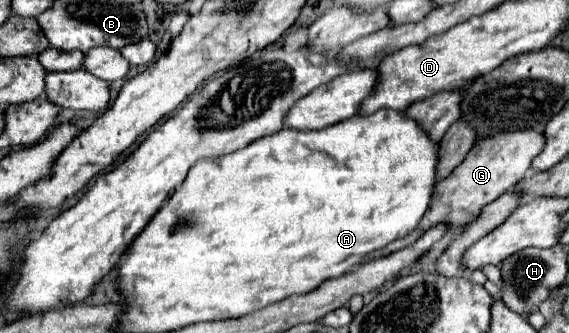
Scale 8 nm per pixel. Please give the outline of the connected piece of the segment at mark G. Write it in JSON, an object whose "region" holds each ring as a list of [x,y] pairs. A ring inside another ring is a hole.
{"region":[[[528,130],[528,132],[506,132],[504,136],[494,136],[494,138],[482,140],[480,144],[476,144],[468,152],[464,162],[448,178],[444,178],[442,182],[438,182],[434,186],[430,206],[424,214],[424,220],[420,220],[420,224],[416,226],[414,234],[404,236],[400,240],[394,240],[392,244],[388,244],[382,250],[370,252],[366,260],[388,256],[394,250],[404,248],[404,246],[412,244],[414,240],[418,240],[422,232],[426,232],[438,224],[446,224],[448,228],[464,228],[466,224],[470,224],[472,220],[478,218],[478,214],[482,212],[484,206],[488,206],[496,198],[500,198],[504,192],[512,190],[524,178],[532,160],[536,158],[536,154],[542,152],[542,148],[544,148],[544,136],[536,134],[532,130]]]}

